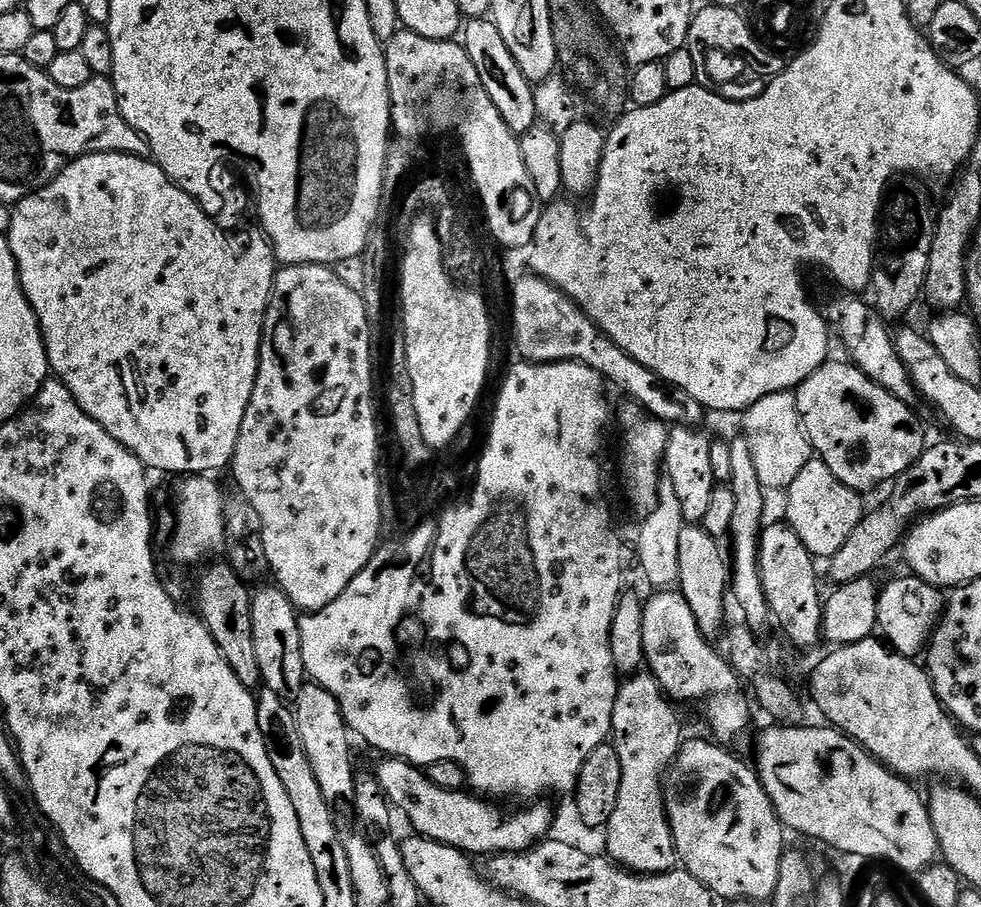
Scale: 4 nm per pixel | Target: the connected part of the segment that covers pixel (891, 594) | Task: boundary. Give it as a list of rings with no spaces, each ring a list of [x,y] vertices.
[[[913,576],[888,583],[879,591],[877,625],[889,645],[902,656],[914,658],[923,653],[931,641],[936,625],[943,615],[944,596],[941,589],[930,586]]]

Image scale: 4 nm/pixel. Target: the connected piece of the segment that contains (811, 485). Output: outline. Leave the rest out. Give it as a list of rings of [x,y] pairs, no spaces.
[[[813,458],[799,471],[798,478],[790,483],[786,489],[788,495],[788,527],[794,529],[798,538],[810,550],[813,558],[830,558],[846,546],[846,538],[854,531],[854,526],[863,520],[866,507],[862,501],[861,493],[851,489],[850,486],[840,484],[833,471],[826,466],[826,462]]]

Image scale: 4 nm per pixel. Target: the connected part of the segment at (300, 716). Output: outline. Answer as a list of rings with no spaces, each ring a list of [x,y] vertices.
[[[305,683],[302,694],[294,702],[294,713],[302,747],[306,758],[310,760],[310,767],[314,770],[322,794],[329,802],[336,802],[343,796],[351,797],[358,776],[356,772],[352,773],[352,748],[348,745],[350,729],[344,723],[344,715],[334,694],[327,692],[321,684]]]

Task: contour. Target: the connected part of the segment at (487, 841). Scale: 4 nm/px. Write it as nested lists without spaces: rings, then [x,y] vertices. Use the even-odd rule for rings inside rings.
[[[384,758],[381,761],[374,770],[381,793],[397,813],[400,811],[412,823],[411,831],[417,836],[456,848],[472,858],[491,858],[501,852],[525,852],[549,835],[554,808],[552,804],[544,804],[548,802],[532,802],[517,807],[520,808],[517,812],[507,816],[500,809],[503,807],[479,795],[464,790],[451,792],[442,790],[442,786],[434,786],[427,771],[406,760]]]

